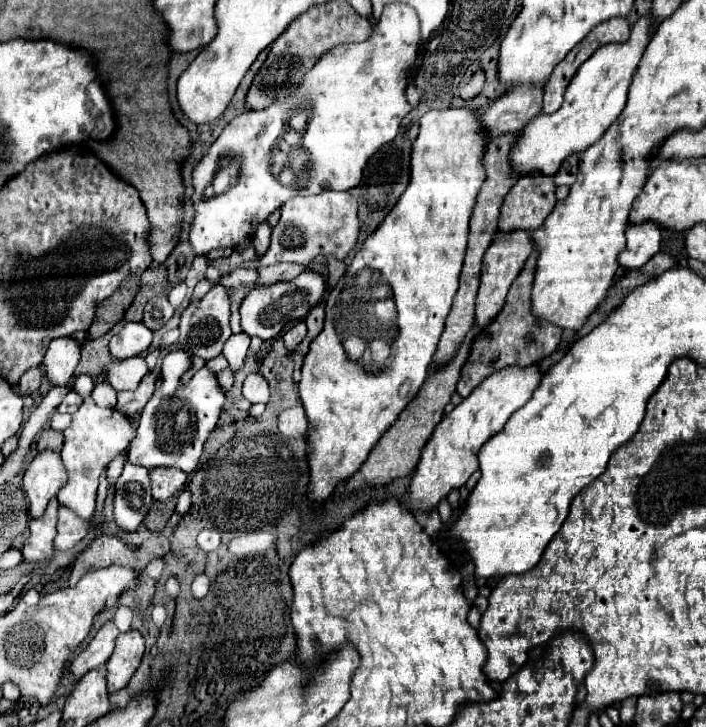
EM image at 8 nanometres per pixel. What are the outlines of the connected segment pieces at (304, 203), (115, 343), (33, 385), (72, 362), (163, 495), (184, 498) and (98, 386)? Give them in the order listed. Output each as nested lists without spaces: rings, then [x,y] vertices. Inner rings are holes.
[[[325,191],[319,195],[309,197],[293,197],[281,207],[281,219],[271,231],[271,245],[269,251],[259,259],[259,265],[273,265],[273,263],[297,263],[297,265],[309,265],[317,257],[331,257],[337,261],[345,261],[349,251],[357,245],[361,231],[361,223],[357,217],[357,199],[351,193],[339,193],[339,191]]]
[[[127,323],[109,341],[109,353],[113,359],[123,361],[141,355],[153,343],[153,333],[143,323]]]
[[[33,367],[33,369],[25,371],[25,375],[21,377],[21,381],[19,381],[19,385],[17,385],[19,393],[21,393],[21,395],[29,395],[29,393],[37,391],[39,385],[41,385],[41,379],[43,379],[43,371],[41,371],[39,367]]]
[[[65,337],[53,341],[43,361],[43,369],[51,385],[69,385],[79,359],[81,359],[81,349],[75,339]]]
[[[153,469],[153,499],[167,501],[171,495],[175,495],[187,481],[187,475],[181,469]]]
[[[189,489],[183,490],[183,493],[179,496],[176,504],[176,509],[175,511],[180,514],[184,515],[187,513],[192,506],[192,499],[191,499],[191,493]]]
[[[97,381],[95,383],[95,389],[93,389],[91,397],[95,399],[95,403],[99,407],[115,407],[115,403],[117,403],[115,389],[109,383],[105,383],[105,381]]]

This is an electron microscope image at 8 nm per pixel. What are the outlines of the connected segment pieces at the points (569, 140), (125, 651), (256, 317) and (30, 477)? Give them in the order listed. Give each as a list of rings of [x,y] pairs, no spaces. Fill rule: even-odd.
[[[651,15],[639,17],[639,21],[631,27],[631,39],[627,43],[609,43],[597,49],[597,53],[587,59],[577,75],[571,79],[563,105],[551,113],[539,113],[531,121],[523,125],[519,131],[517,143],[511,151],[511,173],[517,173],[517,177],[525,175],[545,175],[553,177],[559,173],[563,161],[573,153],[583,153],[589,145],[593,145],[605,129],[619,117],[627,103],[627,91],[633,79],[633,73],[637,69],[637,63],[641,61],[641,53],[649,45],[651,35]]]
[[[127,631],[119,633],[115,641],[115,651],[107,661],[107,691],[117,693],[125,689],[133,673],[137,671],[141,659],[143,659],[143,637],[139,631]]]
[[[303,271],[293,281],[281,281],[281,285],[267,285],[263,289],[253,289],[249,297],[241,303],[241,327],[251,337],[261,337],[263,341],[273,339],[289,321],[305,319],[307,313],[321,301],[325,293],[325,279],[319,273]]]
[[[41,451],[25,471],[23,489],[29,497],[29,515],[33,519],[45,513],[47,503],[57,497],[59,489],[67,483],[67,471],[59,453]]]

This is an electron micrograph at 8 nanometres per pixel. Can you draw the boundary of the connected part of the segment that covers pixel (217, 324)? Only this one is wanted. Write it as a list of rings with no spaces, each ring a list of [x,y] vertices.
[[[221,285],[213,287],[191,313],[183,313],[179,331],[181,331],[179,343],[185,347],[185,351],[189,355],[197,355],[197,357],[203,357],[203,359],[213,359],[213,357],[221,355],[223,345],[231,335],[231,327],[229,327],[229,295],[225,293],[225,287],[221,287]]]

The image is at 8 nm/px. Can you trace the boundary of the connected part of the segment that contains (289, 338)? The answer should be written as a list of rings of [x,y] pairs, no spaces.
[[[299,321],[297,325],[293,325],[293,327],[283,335],[285,347],[287,347],[289,351],[293,351],[293,349],[305,339],[305,335],[307,335],[307,325],[305,325],[305,321]]]

